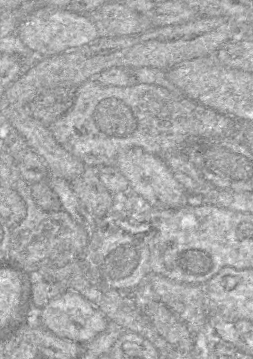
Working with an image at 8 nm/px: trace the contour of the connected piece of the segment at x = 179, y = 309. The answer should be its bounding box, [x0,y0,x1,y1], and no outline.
[146,274,209,335]

